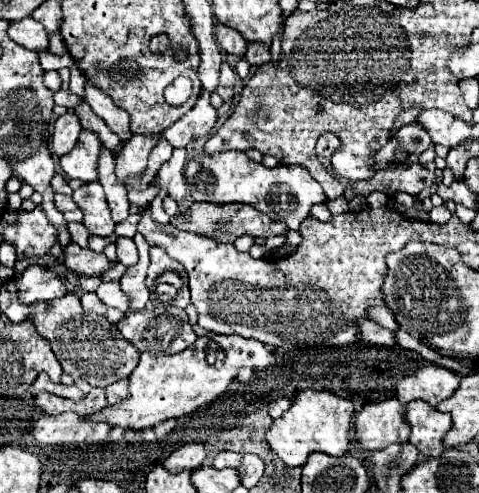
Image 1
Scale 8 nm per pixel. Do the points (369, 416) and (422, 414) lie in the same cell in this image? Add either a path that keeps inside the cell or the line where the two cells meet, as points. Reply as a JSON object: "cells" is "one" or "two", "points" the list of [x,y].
{"cells":"two","points":[[407,404],[405,418],[406,423],[410,425],[411,429],[409,442]]}

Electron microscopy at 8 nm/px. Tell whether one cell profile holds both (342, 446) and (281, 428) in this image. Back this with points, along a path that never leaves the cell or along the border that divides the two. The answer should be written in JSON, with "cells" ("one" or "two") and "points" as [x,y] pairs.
{"cells":"one","points":[[312,429]]}

